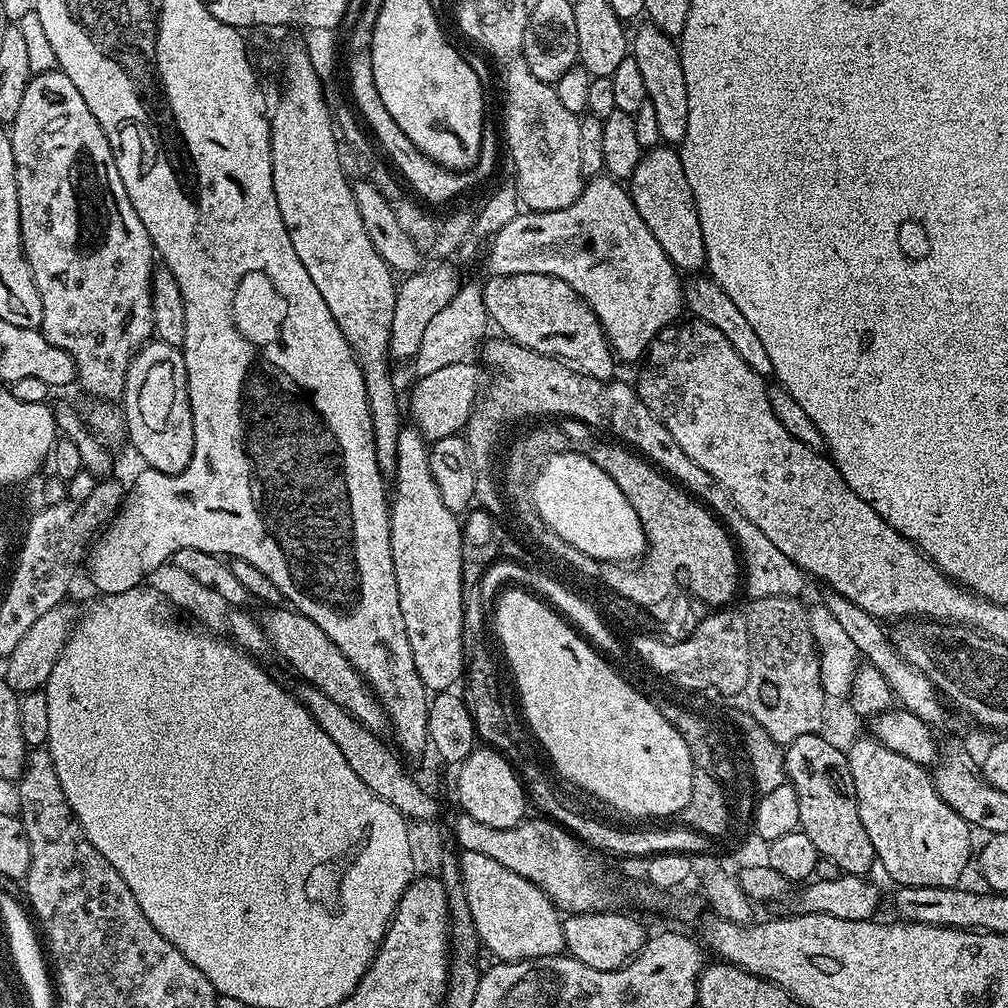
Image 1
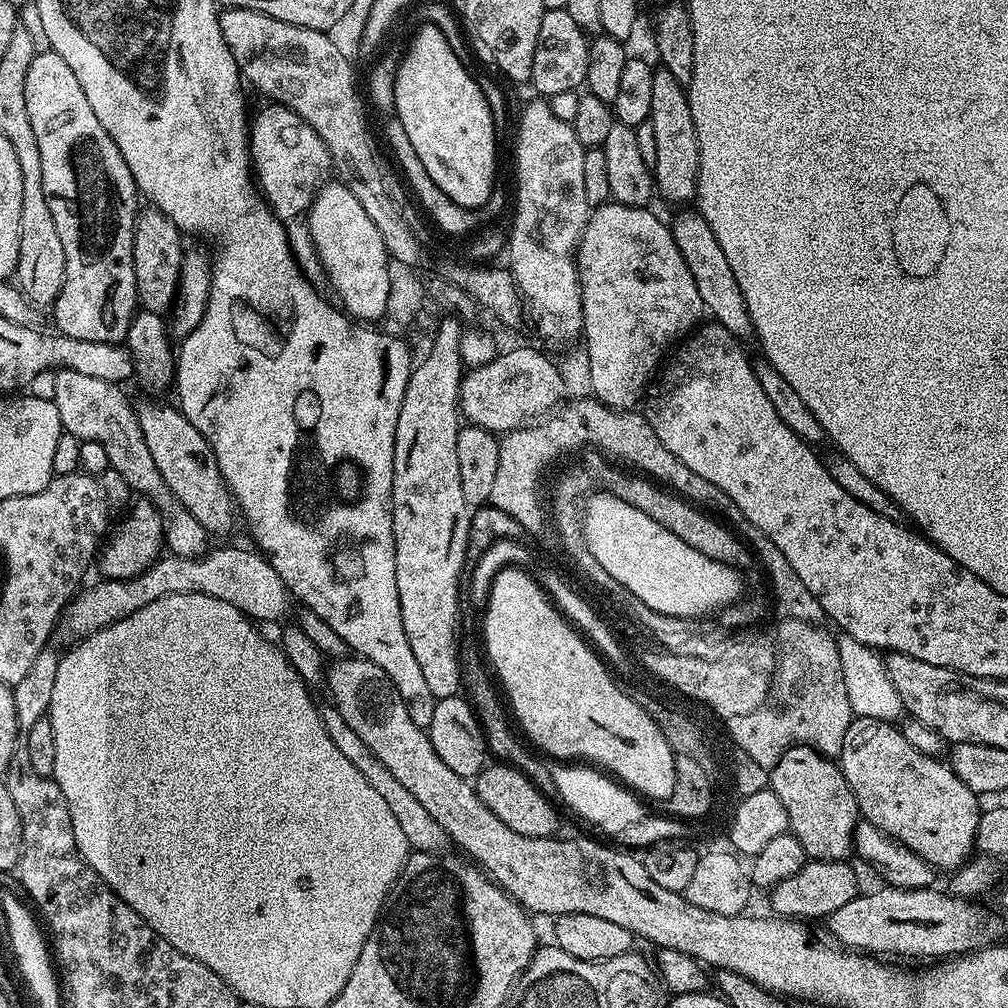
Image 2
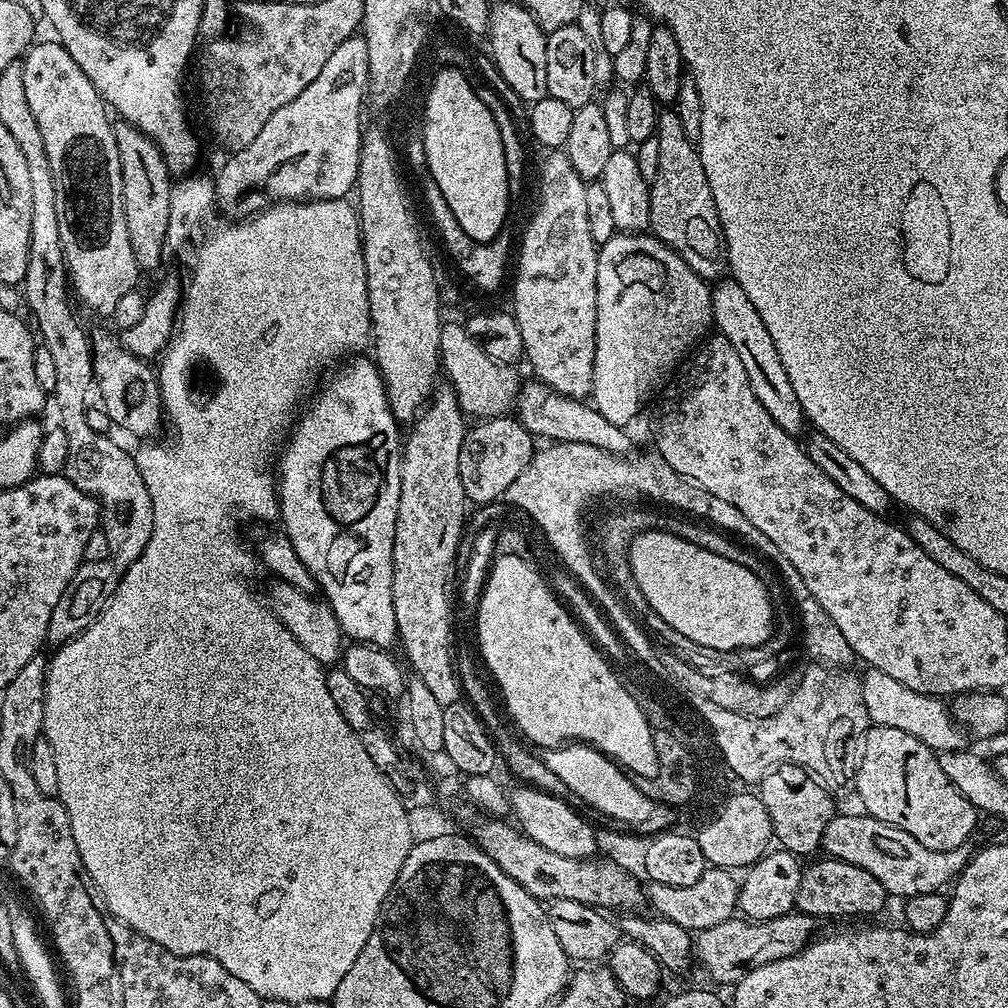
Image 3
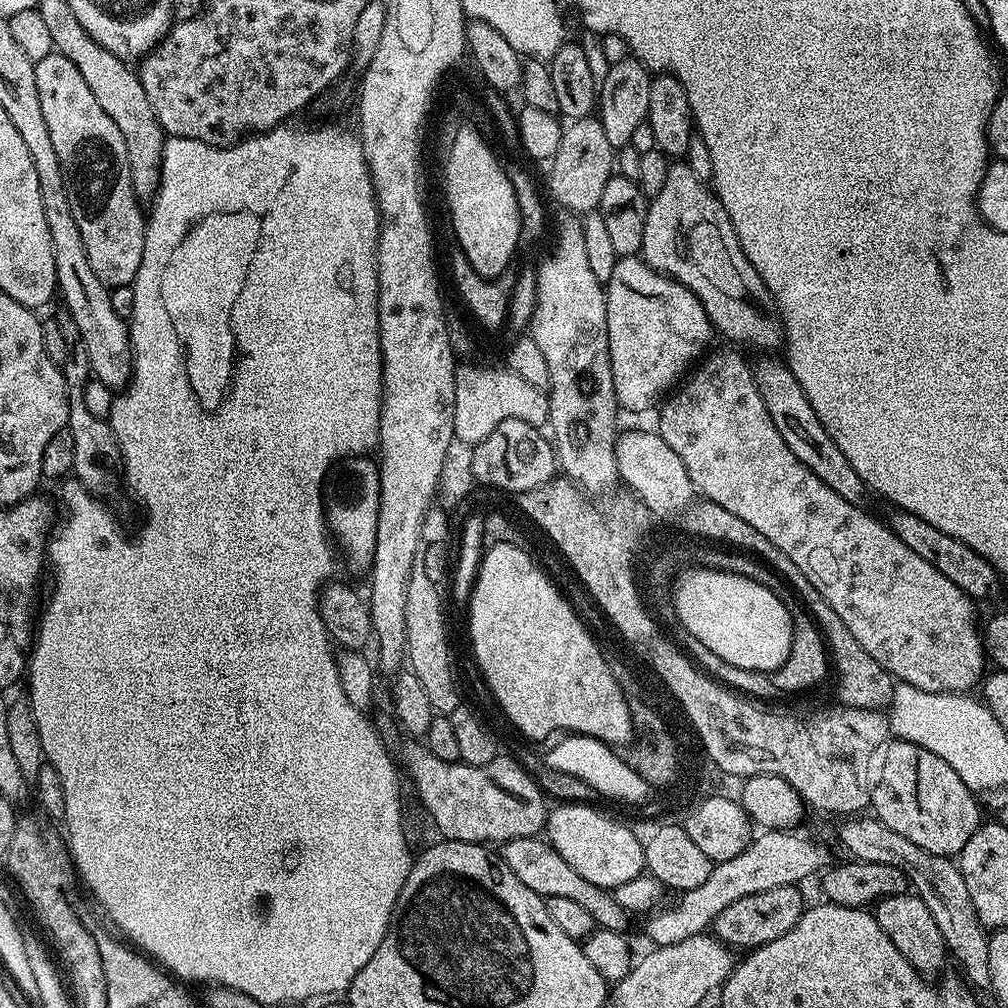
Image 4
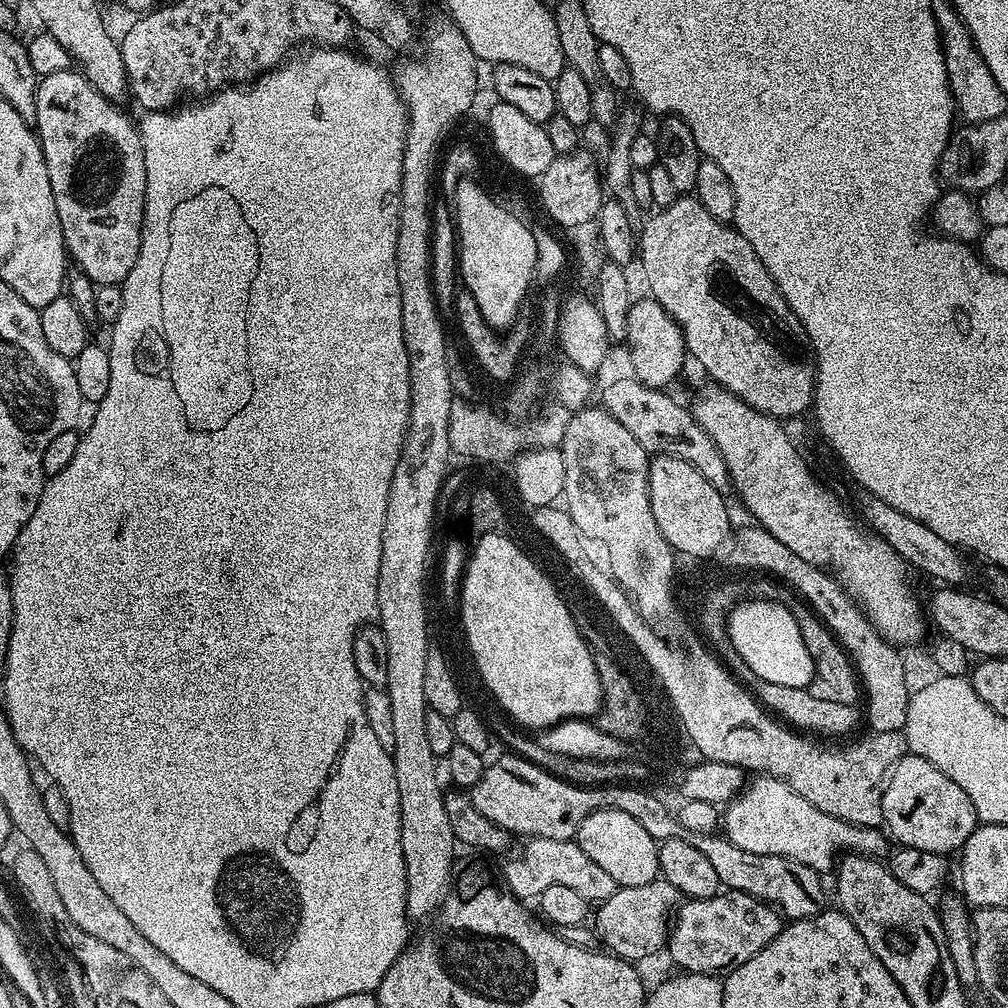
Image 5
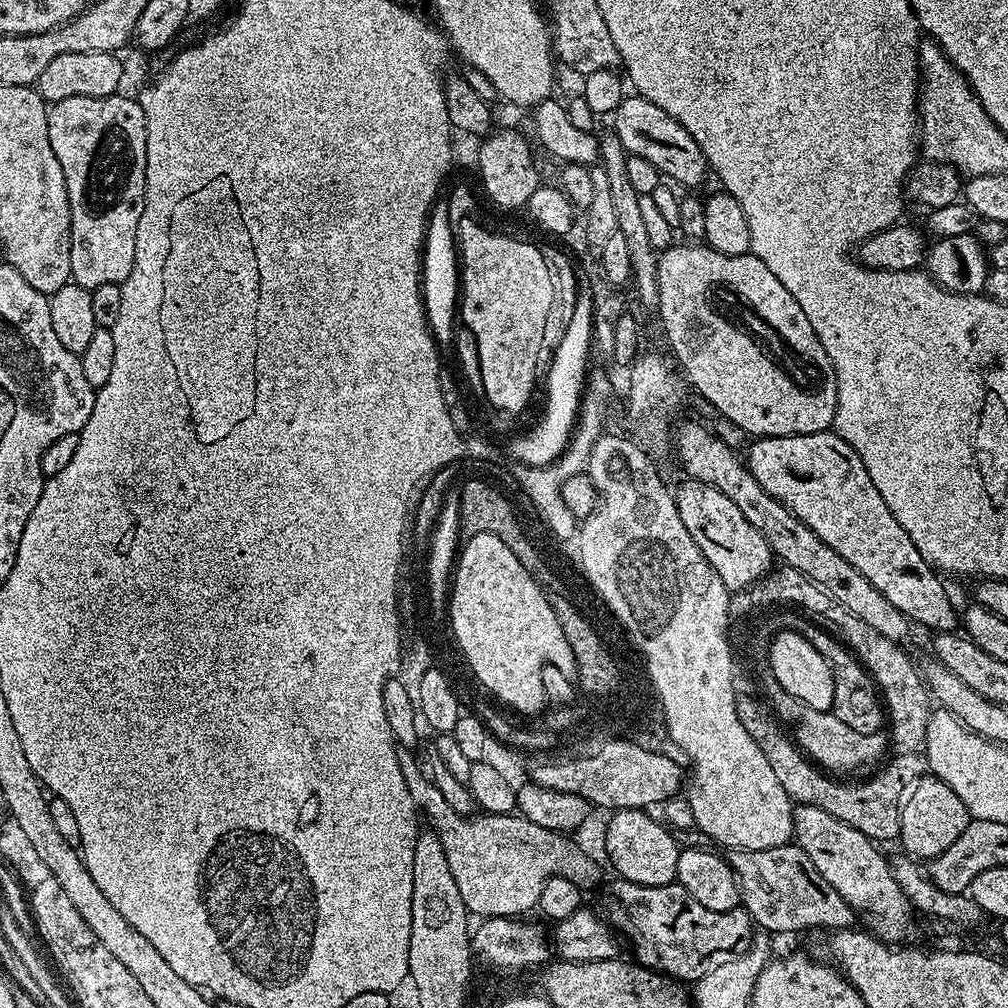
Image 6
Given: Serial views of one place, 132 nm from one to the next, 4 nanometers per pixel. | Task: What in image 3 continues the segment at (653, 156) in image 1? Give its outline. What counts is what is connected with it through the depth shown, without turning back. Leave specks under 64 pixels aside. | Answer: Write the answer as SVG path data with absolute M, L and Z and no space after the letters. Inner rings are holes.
M717 279L711 285L711 289L712 322L715 331L724 336L726 342L730 342L730 346L734 346L734 351L746 370L746 378L750 378L750 386L758 397L758 402L766 406L766 414L770 414L770 418L774 418L774 422L778 422L782 430L786 430L791 436L799 437L806 428L802 402L798 402L798 394L794 394L794 386L790 386L786 366L782 366L782 358L770 338L770 330L766 330L766 322L758 318L758 310L754 310L754 302L750 302L746 290L742 290L742 286L738 286L736 280Z

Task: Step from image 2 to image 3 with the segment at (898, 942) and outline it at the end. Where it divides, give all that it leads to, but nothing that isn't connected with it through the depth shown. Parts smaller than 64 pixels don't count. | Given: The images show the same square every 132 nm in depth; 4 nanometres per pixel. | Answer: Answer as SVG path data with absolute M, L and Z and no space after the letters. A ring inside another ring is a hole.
M799 910L782 914L782 918L762 921L733 918L695 933L694 956L697 961L704 963L710 979L735 986L742 978L746 978L746 974L750 974L750 970L758 970L758 966L766 966L766 962L778 962L778 958L790 958L801 952L817 935L816 924L817 917L807 916Z

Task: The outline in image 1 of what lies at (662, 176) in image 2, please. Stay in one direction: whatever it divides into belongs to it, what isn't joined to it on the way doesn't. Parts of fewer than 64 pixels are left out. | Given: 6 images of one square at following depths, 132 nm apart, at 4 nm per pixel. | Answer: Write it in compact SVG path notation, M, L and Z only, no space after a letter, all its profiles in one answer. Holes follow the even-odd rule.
M644 22L630 40L630 55L638 62L646 86L647 103L654 106L658 121L658 134L665 145L679 146L686 138L686 114L690 102L686 98L686 78L682 74L682 58L677 41L658 30L652 24Z

